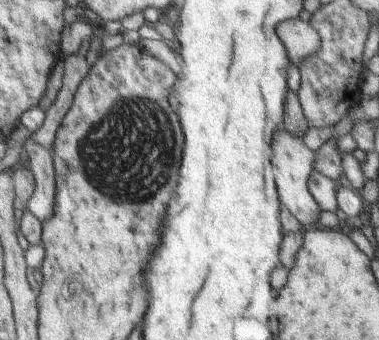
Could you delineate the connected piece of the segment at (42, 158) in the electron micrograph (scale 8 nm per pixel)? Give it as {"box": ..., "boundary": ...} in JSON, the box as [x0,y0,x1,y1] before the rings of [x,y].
{"box":[24,140,57,223],"boundary":[[[28,140],[24,146],[24,154],[28,159],[26,164],[31,167],[36,178],[35,193],[26,207],[44,223],[54,216],[56,204],[57,180],[53,153],[33,140]]]}

